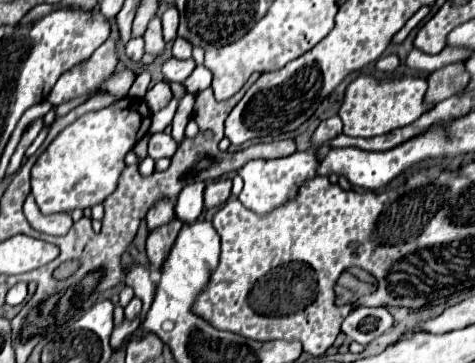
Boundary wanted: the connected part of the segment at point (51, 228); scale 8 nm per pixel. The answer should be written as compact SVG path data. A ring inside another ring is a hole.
M33 195L27 197L25 205L23 205L23 213L27 217L27 221L31 223L31 227L35 231L43 231L43 233L49 233L49 235L65 235L73 221L71 221L71 215L69 213L55 213L55 215L43 215L33 199Z

